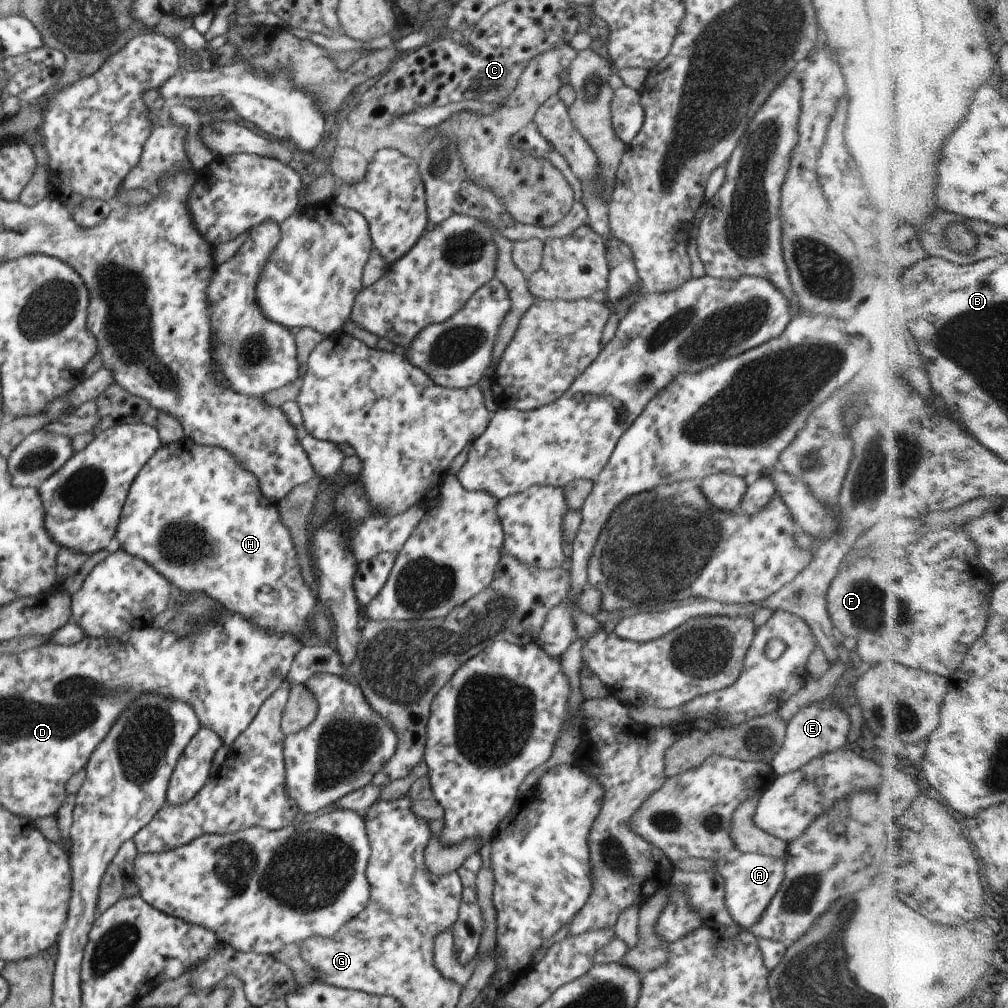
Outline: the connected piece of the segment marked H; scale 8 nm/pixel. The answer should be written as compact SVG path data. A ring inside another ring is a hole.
M182 437L178 441L161 445L139 469L135 478L129 485L125 502L123 503L119 520L115 529L115 542L122 551L138 558L153 567L160 575L163 575L173 588L176 596L205 595L222 604L225 611L240 614L241 617L255 623L262 629L281 636L283 633L291 633L295 639L299 639L305 630L305 616L313 608L315 600L310 588L302 581L294 544L291 542L289 531L280 521L276 505L268 501L259 491L257 479L243 467L226 450L195 444L193 440Z

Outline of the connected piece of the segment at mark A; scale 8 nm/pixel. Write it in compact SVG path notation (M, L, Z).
M735 853L717 872L724 884L724 905L742 929L754 924L765 910L771 897L778 891L784 877L784 859L781 856L760 855L757 853Z

